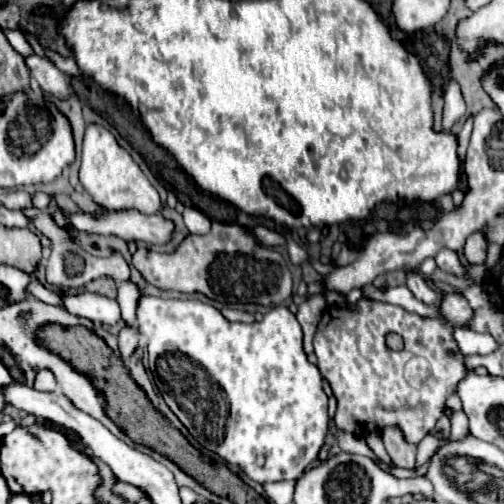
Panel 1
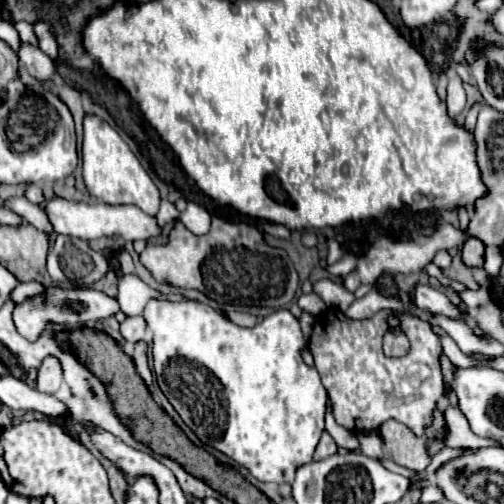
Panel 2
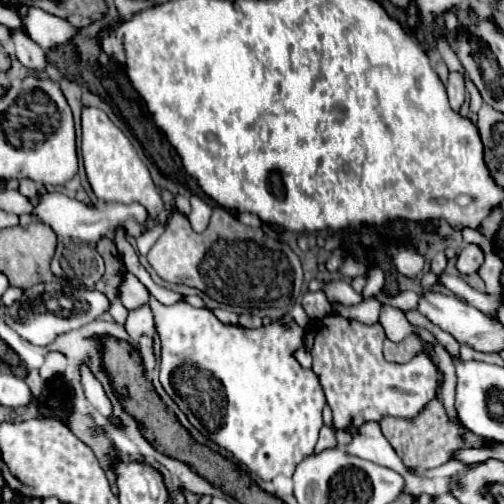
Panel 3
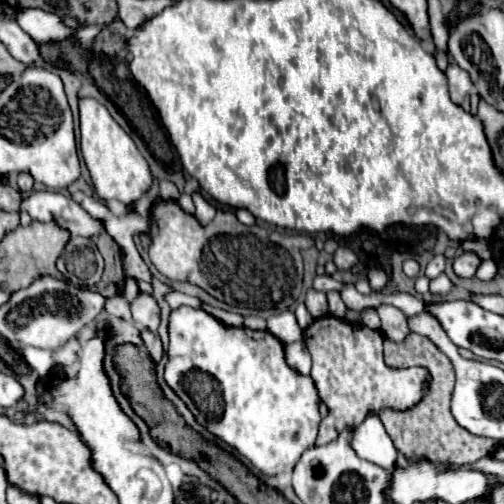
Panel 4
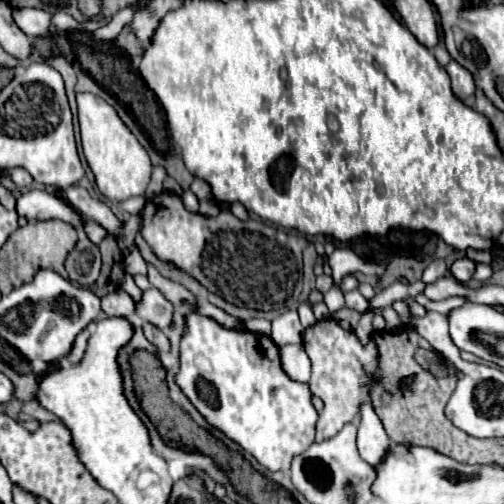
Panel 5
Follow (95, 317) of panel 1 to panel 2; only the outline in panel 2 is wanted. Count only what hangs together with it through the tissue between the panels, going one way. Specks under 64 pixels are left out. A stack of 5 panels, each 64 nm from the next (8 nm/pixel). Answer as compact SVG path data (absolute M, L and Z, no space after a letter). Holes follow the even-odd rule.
M50 286L46 288L44 294L26 298L22 304L18 304L14 308L12 320L16 330L28 338L30 342L34 342L36 338L40 338L46 330L48 324L56 324L60 328L78 328L80 324L86 324L90 320L102 320L112 316L118 310L118 302L110 296L106 296L104 292L98 290L90 290L90 288L60 288L60 286Z

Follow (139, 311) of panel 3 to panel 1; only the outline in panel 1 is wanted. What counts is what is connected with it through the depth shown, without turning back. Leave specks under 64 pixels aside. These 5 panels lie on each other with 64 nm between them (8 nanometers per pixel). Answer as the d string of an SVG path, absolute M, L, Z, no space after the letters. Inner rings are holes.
M126 324L120 330L120 334L118 334L118 342L120 342L120 350L118 352L120 352L120 358L130 356L136 350L138 340L140 340L140 330L136 328L136 324L132 324L132 326Z

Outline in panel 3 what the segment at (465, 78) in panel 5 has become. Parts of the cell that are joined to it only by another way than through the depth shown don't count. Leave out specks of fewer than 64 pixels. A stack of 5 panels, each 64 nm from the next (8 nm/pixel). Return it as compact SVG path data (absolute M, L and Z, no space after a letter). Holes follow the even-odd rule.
M450 72L450 76L448 76L448 84L446 84L446 90L448 90L450 106L452 106L454 110L460 110L460 106L462 106L462 102L464 102L464 96L466 96L464 74L462 74L462 72Z

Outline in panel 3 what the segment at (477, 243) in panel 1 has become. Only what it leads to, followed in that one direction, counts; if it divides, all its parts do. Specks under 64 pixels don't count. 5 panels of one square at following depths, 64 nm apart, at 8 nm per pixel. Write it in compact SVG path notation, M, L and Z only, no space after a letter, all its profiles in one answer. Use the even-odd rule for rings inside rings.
M468 244L460 252L456 268L458 268L460 274L476 274L478 268L482 266L482 262L484 262L482 250L478 246L474 246L474 244Z

